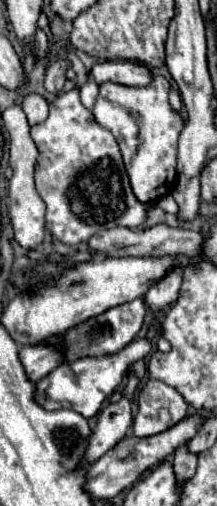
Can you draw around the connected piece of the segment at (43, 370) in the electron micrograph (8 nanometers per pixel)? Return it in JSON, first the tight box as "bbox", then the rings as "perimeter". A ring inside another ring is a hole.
{"bbox":[19,343,65,383],"perimeter":[[[39,343],[39,345],[21,347],[19,359],[27,371],[27,377],[31,377],[31,381],[37,383],[65,361],[65,353],[55,345]]]}

